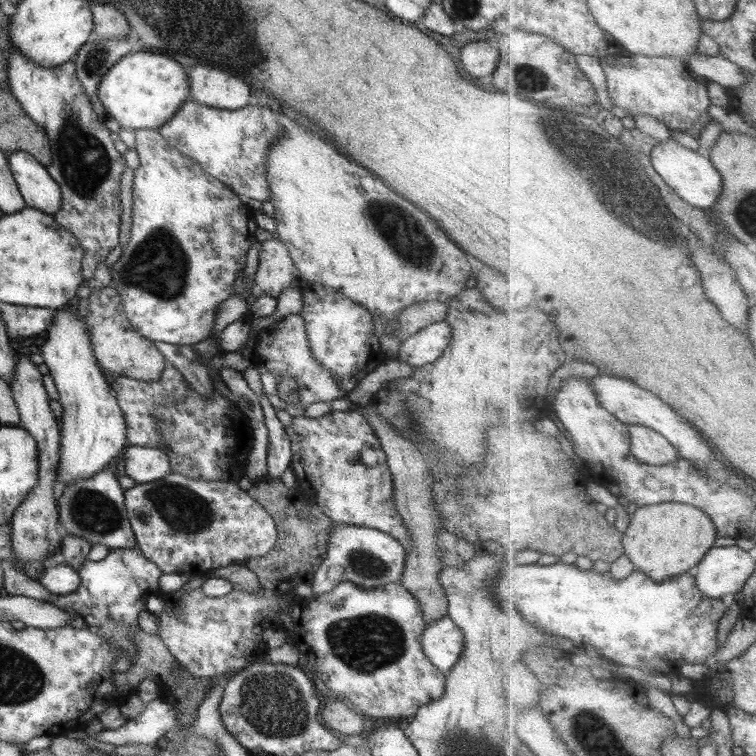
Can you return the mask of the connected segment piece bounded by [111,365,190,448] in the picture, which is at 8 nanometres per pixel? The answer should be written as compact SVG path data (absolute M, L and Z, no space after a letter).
M166 366L161 377L153 381L141 381L127 376L118 376L111 383L113 394L118 400L118 404L125 416L127 426L127 440L130 445L156 448L158 442L163 440L161 430L156 428L156 408L166 408L170 404L176 404L182 400L182 396L188 394L190 384L183 377L183 374L176 370L174 366Z

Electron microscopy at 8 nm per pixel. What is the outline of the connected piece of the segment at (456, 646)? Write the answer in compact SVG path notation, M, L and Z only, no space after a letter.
M448 615L426 626L419 640L424 655L444 674L456 665L464 651L463 632Z

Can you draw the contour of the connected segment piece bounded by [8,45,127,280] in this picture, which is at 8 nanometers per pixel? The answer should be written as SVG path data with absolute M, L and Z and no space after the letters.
M9 45L9 50L10 90L22 105L26 114L44 128L51 142L52 157L46 170L60 186L62 205L62 208L53 215L53 218L60 227L68 230L78 239L78 244L82 247L84 255L81 260L81 273L86 280L92 280L94 273L102 265L107 254L118 245L122 213L119 195L121 192L121 176L127 167L125 157L114 147L112 131L102 124L104 118L98 116L94 111L88 93L84 91L82 83L76 77L76 63L73 60L66 61L61 65L43 67L34 63L34 61L30 61L14 45Z

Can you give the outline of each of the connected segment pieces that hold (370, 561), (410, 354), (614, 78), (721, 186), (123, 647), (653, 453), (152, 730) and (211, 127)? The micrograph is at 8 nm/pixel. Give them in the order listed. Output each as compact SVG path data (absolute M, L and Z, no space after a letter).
M338 524L330 526L326 560L320 564L312 582L312 597L331 591L338 583L354 582L364 588L398 583L405 568L406 551L390 534L364 526Z
M446 321L435 322L399 344L396 358L410 366L424 366L438 360L450 344L452 329Z
M614 53L601 59L606 68L609 80L608 88L614 104L627 108L632 116L646 114L656 117L665 123L669 129L687 132L698 139L708 128L710 122L714 122L715 119L710 114L710 106L712 106L712 98L710 98L710 90L708 90L710 80L706 77L700 78L684 60L634 53Z
M670 137L662 141L653 152L656 171L672 186L680 197L700 208L713 208L725 190L725 179L710 157L692 150Z
M131 547L111 549L110 554L100 562L86 560L77 571L81 577L78 589L54 598L52 603L72 616L70 627L90 630L96 635L102 633L105 642L113 651L114 663L126 652L126 658L132 667L139 652L135 642L135 633L139 626L138 614L145 610L147 597L162 595L162 590L158 587L162 569L146 559L140 549Z
M631 424L630 432L633 435L633 452L642 462L664 466L682 457L681 451L669 438L654 428Z
M159 697L144 707L144 712L135 719L127 720L126 724L114 730L102 729L92 737L114 745L128 743L153 745L159 737L178 723L174 708Z
M189 98L180 110L157 131L182 155L197 163L210 177L217 178L242 199L270 201L267 155L282 136L277 112L264 106L248 105L238 110L212 108Z

